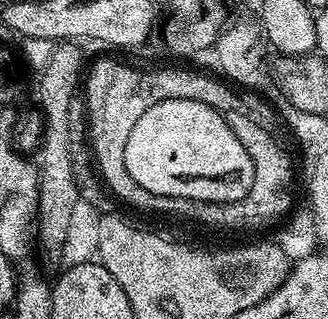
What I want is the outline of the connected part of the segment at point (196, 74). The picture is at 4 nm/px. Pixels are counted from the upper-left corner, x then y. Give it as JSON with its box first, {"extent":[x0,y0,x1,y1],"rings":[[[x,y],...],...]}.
{"extent":[85,57,240,227],"rings":[[[111,57],[93,62],[91,70],[86,70],[85,120],[90,152],[94,168],[116,202],[124,201],[129,208],[140,209],[143,213],[164,213],[179,221],[196,221],[200,227],[206,227],[211,221],[223,221],[221,205],[210,201],[187,201],[184,197],[158,197],[153,195],[153,191],[145,191],[145,187],[136,183],[129,171],[125,171],[125,143],[129,143],[129,131],[133,131],[137,119],[141,119],[153,103],[165,103],[165,99],[193,99],[224,115],[240,108],[239,97],[234,93],[236,90],[226,80],[215,77],[199,69],[147,69],[142,73],[137,66],[114,61]]]}

